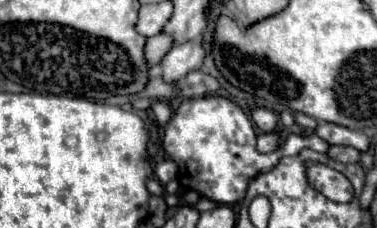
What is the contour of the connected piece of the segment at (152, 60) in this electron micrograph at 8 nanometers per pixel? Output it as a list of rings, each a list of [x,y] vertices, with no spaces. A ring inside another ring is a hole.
[[[151,36],[147,42],[145,42],[145,62],[149,68],[157,66],[161,62],[161,58],[167,54],[167,50],[171,48],[171,36]]]

